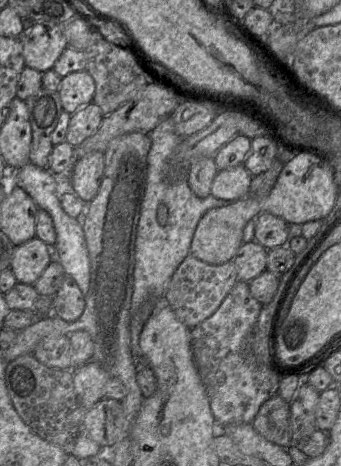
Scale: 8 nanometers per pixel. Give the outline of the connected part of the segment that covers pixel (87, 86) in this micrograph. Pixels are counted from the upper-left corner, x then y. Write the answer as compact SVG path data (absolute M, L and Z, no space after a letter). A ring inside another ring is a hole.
M86 70L71 72L62 77L58 89L62 108L69 114L91 103L94 92L95 82Z

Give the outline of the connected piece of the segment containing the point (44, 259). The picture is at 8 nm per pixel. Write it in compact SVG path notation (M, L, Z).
M34 237L15 247L10 270L18 283L33 285L53 259L53 248Z

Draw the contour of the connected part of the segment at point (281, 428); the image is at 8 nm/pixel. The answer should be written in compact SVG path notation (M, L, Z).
M276 394L265 401L252 425L266 440L283 448L292 446L290 427L290 402Z

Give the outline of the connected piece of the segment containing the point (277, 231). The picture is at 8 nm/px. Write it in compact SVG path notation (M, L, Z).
M261 213L254 220L253 241L266 249L273 249L288 243L288 223L282 218L271 213Z

